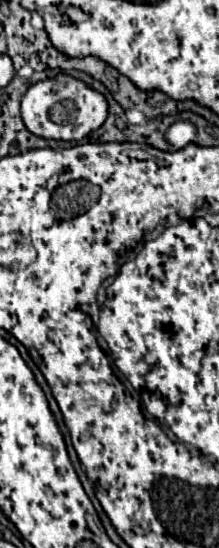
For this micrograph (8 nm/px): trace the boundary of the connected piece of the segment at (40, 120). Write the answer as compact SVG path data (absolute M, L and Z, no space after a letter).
M58 73L52 79L38 81L28 87L22 97L22 119L30 133L44 139L62 139L62 141L80 141L88 133L96 131L108 115L108 101L102 93L90 89L80 79Z

